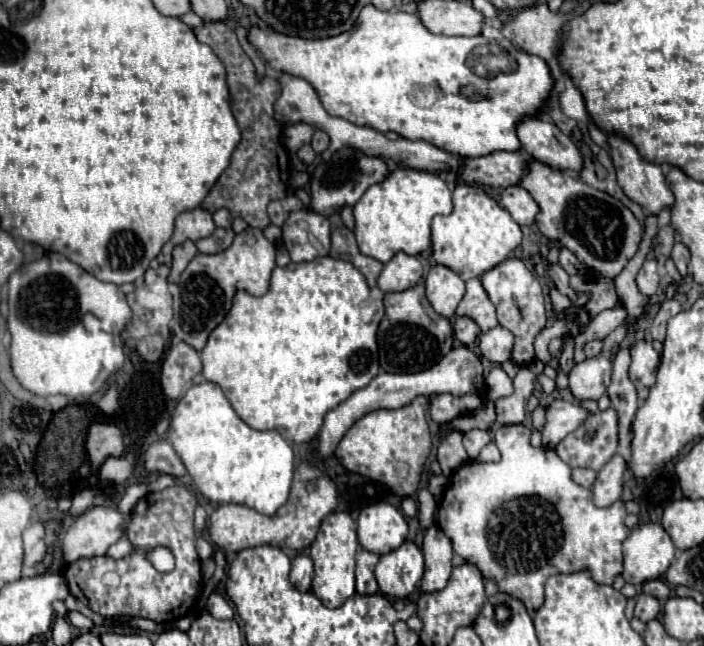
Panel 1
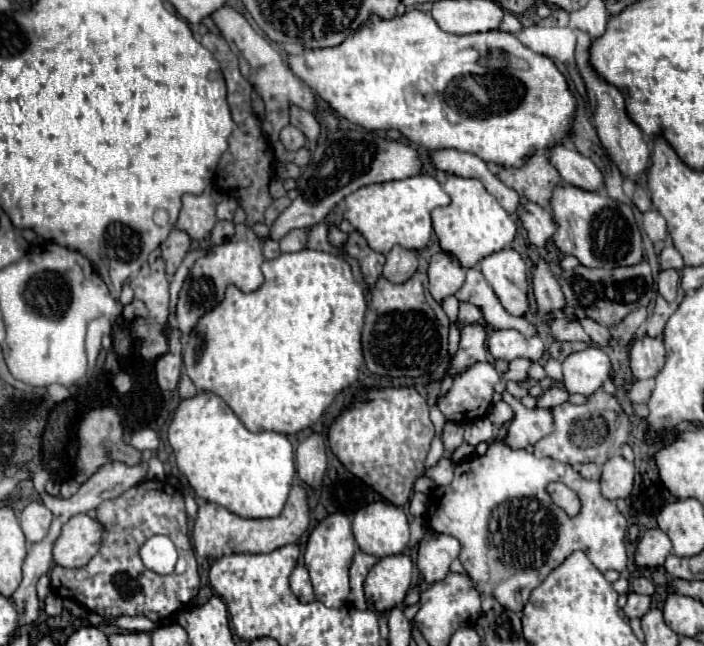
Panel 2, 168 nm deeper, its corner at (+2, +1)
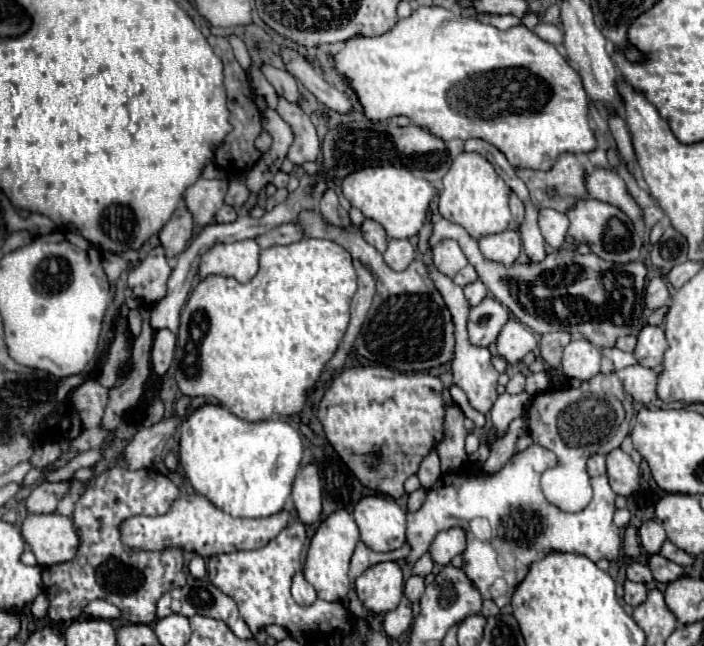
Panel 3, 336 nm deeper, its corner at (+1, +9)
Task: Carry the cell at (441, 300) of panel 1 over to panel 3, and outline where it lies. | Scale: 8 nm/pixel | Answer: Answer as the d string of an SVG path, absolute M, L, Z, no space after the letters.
M444 239L438 245L434 245L434 263L438 271L448 277L454 277L454 273L468 265L466 255L462 253L458 241L454 239Z

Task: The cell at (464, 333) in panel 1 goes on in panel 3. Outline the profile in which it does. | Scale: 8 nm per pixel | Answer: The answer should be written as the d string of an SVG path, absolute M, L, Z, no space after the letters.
M474 281L474 283L468 283L464 287L464 293L466 293L466 299L470 301L470 305L478 305L486 297L488 289L486 289L486 285L482 281Z

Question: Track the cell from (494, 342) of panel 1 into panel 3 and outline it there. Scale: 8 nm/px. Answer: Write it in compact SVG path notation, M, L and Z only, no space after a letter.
M510 319L498 341L496 341L496 351L502 355L508 363L518 363L524 359L526 353L534 351L538 347L538 339L534 337L532 329L522 325L518 319Z

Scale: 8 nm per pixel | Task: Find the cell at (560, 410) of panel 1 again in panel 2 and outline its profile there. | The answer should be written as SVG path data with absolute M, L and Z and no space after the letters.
M507 391L503 393L503 399L515 409L515 419L511 421L505 437L509 445L513 445L515 449L527 447L529 443L535 445L539 439L553 433L553 409L525 409Z

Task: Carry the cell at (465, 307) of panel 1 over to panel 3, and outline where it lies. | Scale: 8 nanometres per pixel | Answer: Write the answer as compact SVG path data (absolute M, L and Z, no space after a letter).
M466 265L464 269L460 269L460 271L456 273L454 283L460 285L460 287L464 287L464 285L468 285L470 281L476 281L476 279L478 279L478 275L474 273L474 267L472 267L472 265Z

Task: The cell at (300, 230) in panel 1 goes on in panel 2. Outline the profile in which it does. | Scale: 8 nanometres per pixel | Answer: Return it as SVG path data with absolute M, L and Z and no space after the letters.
M291 229L281 241L279 247L283 253L295 253L295 251L303 251L307 247L307 237L309 231L307 229Z

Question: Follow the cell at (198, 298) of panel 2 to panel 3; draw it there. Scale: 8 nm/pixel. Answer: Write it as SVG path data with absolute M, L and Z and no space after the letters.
M254 239L216 243L202 255L200 277L224 275L224 277L234 277L240 283L246 283L258 271L258 253L260 247Z

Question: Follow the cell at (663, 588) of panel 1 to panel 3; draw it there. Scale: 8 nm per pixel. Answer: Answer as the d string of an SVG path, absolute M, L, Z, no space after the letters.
M634 561L634 563L630 563L630 565L628 565L628 569L626 569L626 577L628 577L630 581L644 583L644 585L652 585L652 583L654 583L650 569L648 569L646 565L638 563L638 561Z

